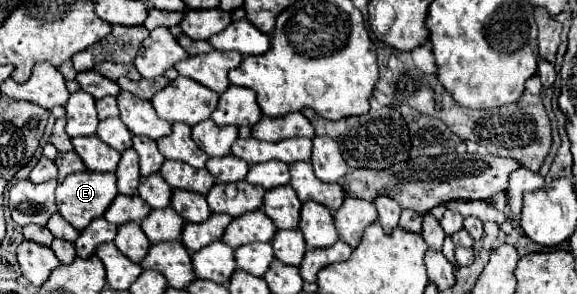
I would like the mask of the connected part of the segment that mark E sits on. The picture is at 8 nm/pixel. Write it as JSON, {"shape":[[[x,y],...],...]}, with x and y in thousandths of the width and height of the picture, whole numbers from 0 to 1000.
{"shape":[[[127,588],[99,629],[99,711],[130,779],[144,786],[165,738],[175,738],[203,670],[199,588]]]}

